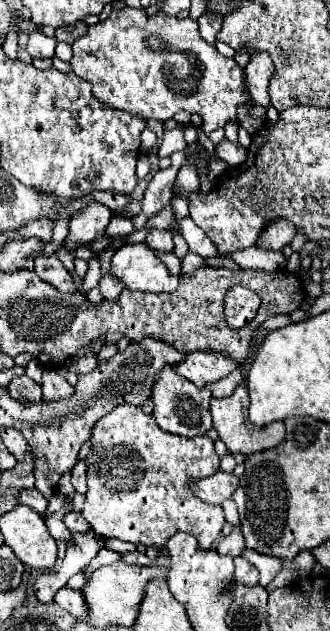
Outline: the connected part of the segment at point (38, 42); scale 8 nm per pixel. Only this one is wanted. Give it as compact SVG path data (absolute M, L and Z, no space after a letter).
M32 31L28 37L28 45L26 51L34 57L34 59L44 59L44 57L54 57L54 47L56 47L56 39L48 37L44 33Z

